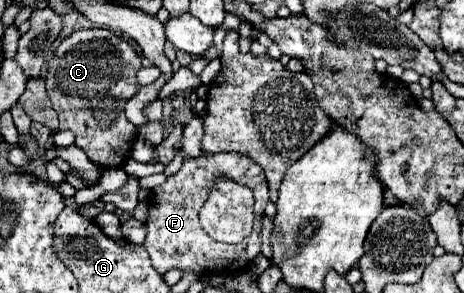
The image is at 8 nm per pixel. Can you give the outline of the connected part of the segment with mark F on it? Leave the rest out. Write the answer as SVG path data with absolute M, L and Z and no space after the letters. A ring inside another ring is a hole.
M222 152L214 156L202 154L198 160L186 160L180 172L170 176L162 186L154 188L148 200L150 216L148 216L148 236L144 242L144 248L150 254L152 266L166 274L168 270L182 270L182 272L238 272L248 268L250 260L260 250L260 230L262 230L262 216L264 206L268 202L268 184L264 178L264 170L260 164L252 162L248 156L240 156L238 152ZM214 176L230 176L230 180L238 184L246 184L254 192L256 200L256 220L254 230L248 238L244 238L240 244L224 244L212 240L206 232L202 232L198 222L198 212L202 204L206 202L206 196L210 194L210 184L214 182Z

